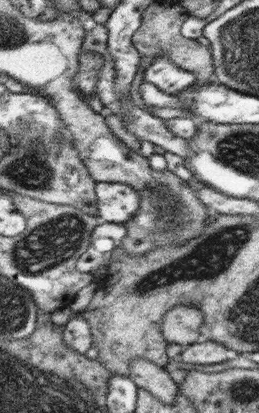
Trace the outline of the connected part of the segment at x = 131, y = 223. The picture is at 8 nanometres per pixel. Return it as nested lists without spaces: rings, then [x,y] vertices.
[[[101,141],[101,145],[93,145],[93,149],[89,149],[89,159],[87,159],[84,164],[89,172],[89,176],[96,183],[125,183],[135,188],[135,190],[141,194],[139,209],[137,209],[133,218],[124,224],[127,235],[123,238],[121,248],[125,248],[125,252],[128,253],[129,257],[131,255],[145,255],[145,252],[149,252],[153,247],[183,244],[183,242],[197,237],[197,235],[203,231],[205,217],[209,216],[209,214],[207,213],[206,205],[201,203],[201,200],[194,192],[194,184],[181,180],[167,169],[155,171],[155,169],[150,166],[148,158],[142,156],[136,150],[133,150],[130,146],[125,145],[123,141],[121,141],[121,145],[117,145],[117,141]]]

